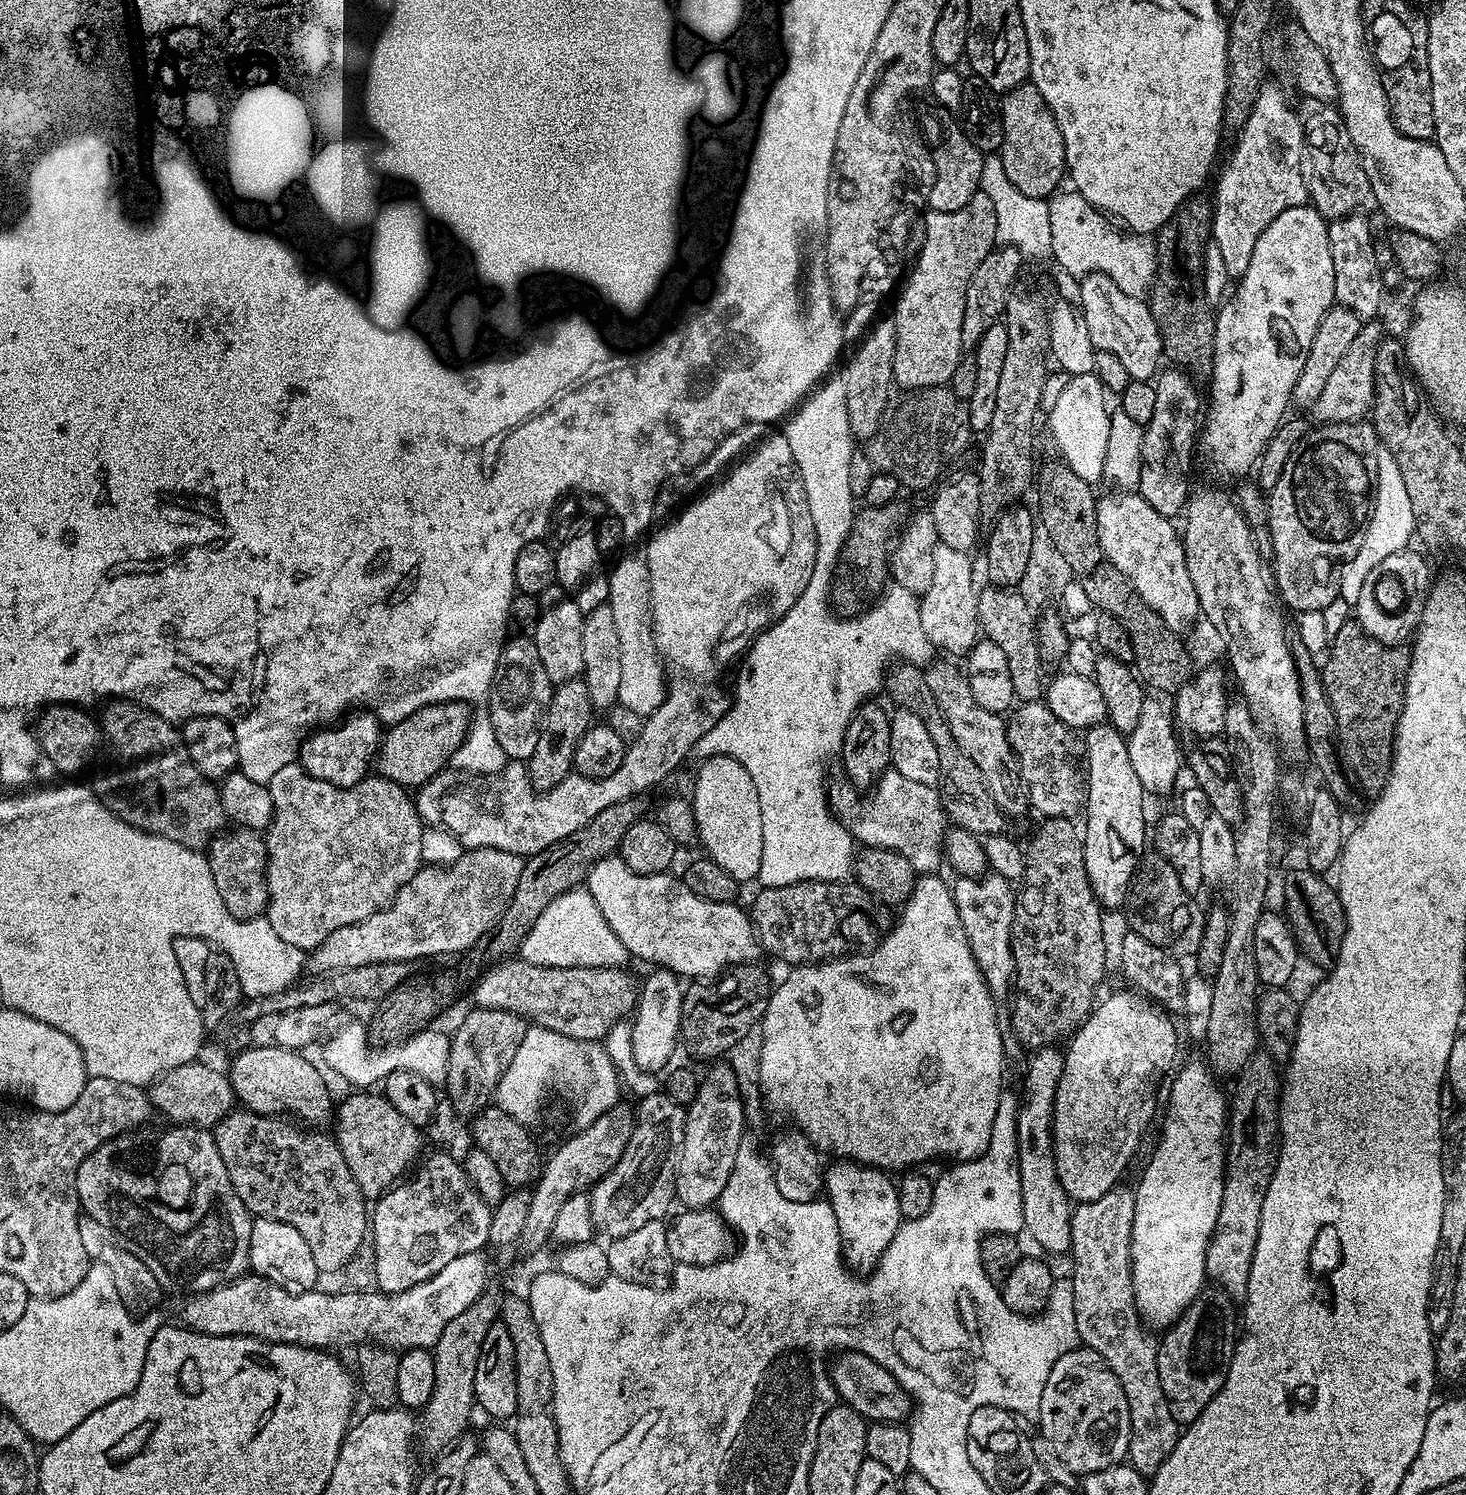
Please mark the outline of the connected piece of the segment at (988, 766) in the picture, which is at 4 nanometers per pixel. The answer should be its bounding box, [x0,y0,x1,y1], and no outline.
[923,659,1029,817]

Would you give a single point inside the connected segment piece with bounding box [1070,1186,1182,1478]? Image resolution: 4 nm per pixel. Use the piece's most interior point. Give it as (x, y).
(1108, 1321)

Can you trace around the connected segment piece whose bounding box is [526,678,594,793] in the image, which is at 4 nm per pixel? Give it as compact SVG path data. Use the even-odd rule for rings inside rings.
M574 679L553 689L538 743L531 758L526 762L528 775L539 793L556 787L571 774L575 765L577 743L591 727L592 715L594 715L592 699L583 679Z

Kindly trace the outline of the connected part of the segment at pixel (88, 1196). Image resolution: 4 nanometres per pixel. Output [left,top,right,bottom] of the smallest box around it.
[76,1126,253,1294]

